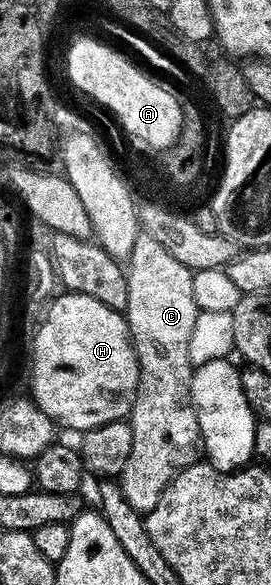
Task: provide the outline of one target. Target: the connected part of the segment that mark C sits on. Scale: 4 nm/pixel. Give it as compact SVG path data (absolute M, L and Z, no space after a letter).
M139 235L135 239L135 247L131 251L129 260L127 262L127 272L125 278L127 279L127 307L124 310L123 316L129 323L129 336L133 339L133 349L137 352L137 362L141 368L141 387L137 391L137 401L133 404L133 412L129 414L127 420L131 431L135 435L135 443L131 443L131 459L127 463L125 470L121 472L119 478L119 484L123 495L127 495L127 503L131 503L131 507L135 507L135 511L142 515L150 513L154 507L159 503L159 499L163 495L163 491L170 483L175 480L187 468L188 465L194 464L198 460L197 448L202 448L203 442L200 433L199 419L196 415L196 407L193 405L192 397L192 377L194 372L194 363L191 357L191 337L192 331L195 328L195 321L198 315L198 307L196 305L194 292L192 291L192 281L194 272L192 269L188 269L183 263L179 263L179 260L157 243L155 239L146 236Z

